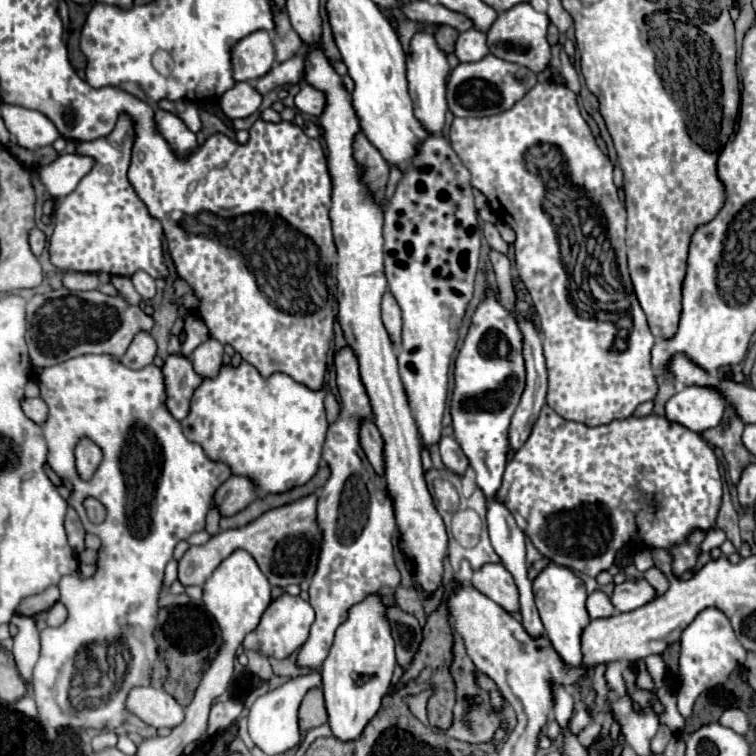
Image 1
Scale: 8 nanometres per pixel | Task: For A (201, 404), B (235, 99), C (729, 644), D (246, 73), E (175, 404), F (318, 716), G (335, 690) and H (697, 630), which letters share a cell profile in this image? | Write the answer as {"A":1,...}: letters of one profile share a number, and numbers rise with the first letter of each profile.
{"A":1,"B":2,"C":3,"D":4,"E":5,"F":6,"G":7,"H":3}

